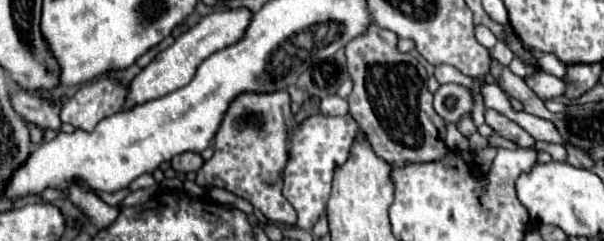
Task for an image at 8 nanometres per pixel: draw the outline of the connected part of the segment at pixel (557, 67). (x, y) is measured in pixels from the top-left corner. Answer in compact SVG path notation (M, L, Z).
M531 50L531 52L533 52L533 56L537 58L541 70L545 70L545 72L557 76L557 78L563 78L563 76L565 76L567 66L565 66L561 60L557 60L553 54L541 54L541 52L535 52L535 50Z

